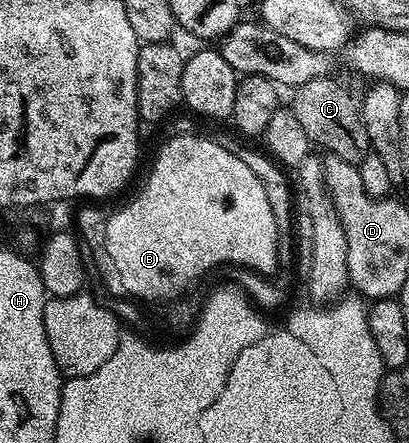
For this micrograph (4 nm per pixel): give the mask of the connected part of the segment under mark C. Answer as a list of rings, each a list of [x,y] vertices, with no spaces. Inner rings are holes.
[[[334,77],[325,79],[313,79],[305,85],[297,88],[293,92],[294,103],[292,102],[292,110],[296,113],[296,117],[300,120],[300,125],[304,128],[304,133],[308,133],[311,144],[326,148],[331,154],[334,154],[349,163],[359,164],[362,158],[370,151],[370,142],[368,141],[368,129],[364,125],[364,117],[359,100],[354,99],[354,95],[342,83],[337,83]]]

